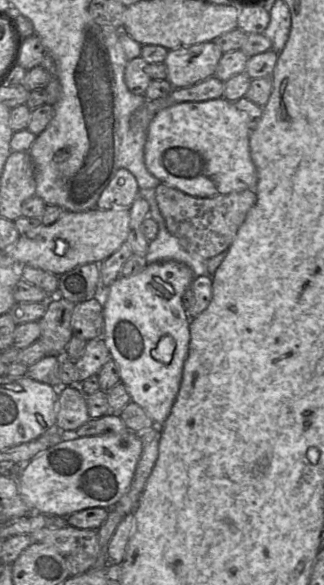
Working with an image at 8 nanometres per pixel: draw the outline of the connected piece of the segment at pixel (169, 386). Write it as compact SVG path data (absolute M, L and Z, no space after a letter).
M168 260L154 262L147 264L147 266L140 271L139 273L129 276L122 277L120 276L115 280L108 288L103 298L103 339L108 350L111 353L112 359L117 363L120 370L120 382L124 384L127 389L131 401L135 402L143 408L147 415L153 420L154 425L163 425L168 415L170 414L172 405L175 401L175 398L178 394L180 384L183 376L183 368L186 361L186 358L189 353L190 339L191 339L191 330L190 324L191 319L188 315L188 311L184 308L183 305L183 295L188 287L190 287L194 281L195 276L193 270L178 261Z

